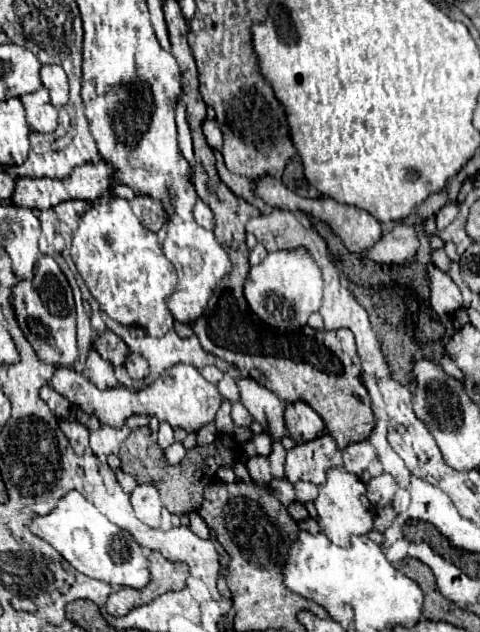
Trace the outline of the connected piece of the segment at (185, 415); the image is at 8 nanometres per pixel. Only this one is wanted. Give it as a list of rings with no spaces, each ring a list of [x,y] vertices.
[[[176,364],[168,368],[164,374],[160,374],[160,378],[156,378],[152,384],[148,384],[140,392],[134,392],[128,388],[100,390],[84,374],[78,374],[70,368],[58,368],[56,374],[52,376],[50,386],[58,394],[62,394],[66,400],[70,400],[74,406],[82,408],[88,414],[94,414],[102,424],[108,424],[112,428],[120,428],[124,420],[132,414],[148,414],[148,416],[156,416],[158,420],[166,420],[172,428],[198,432],[204,424],[214,422],[216,412],[222,404],[222,396],[218,388],[206,382],[202,374],[190,364]]]

